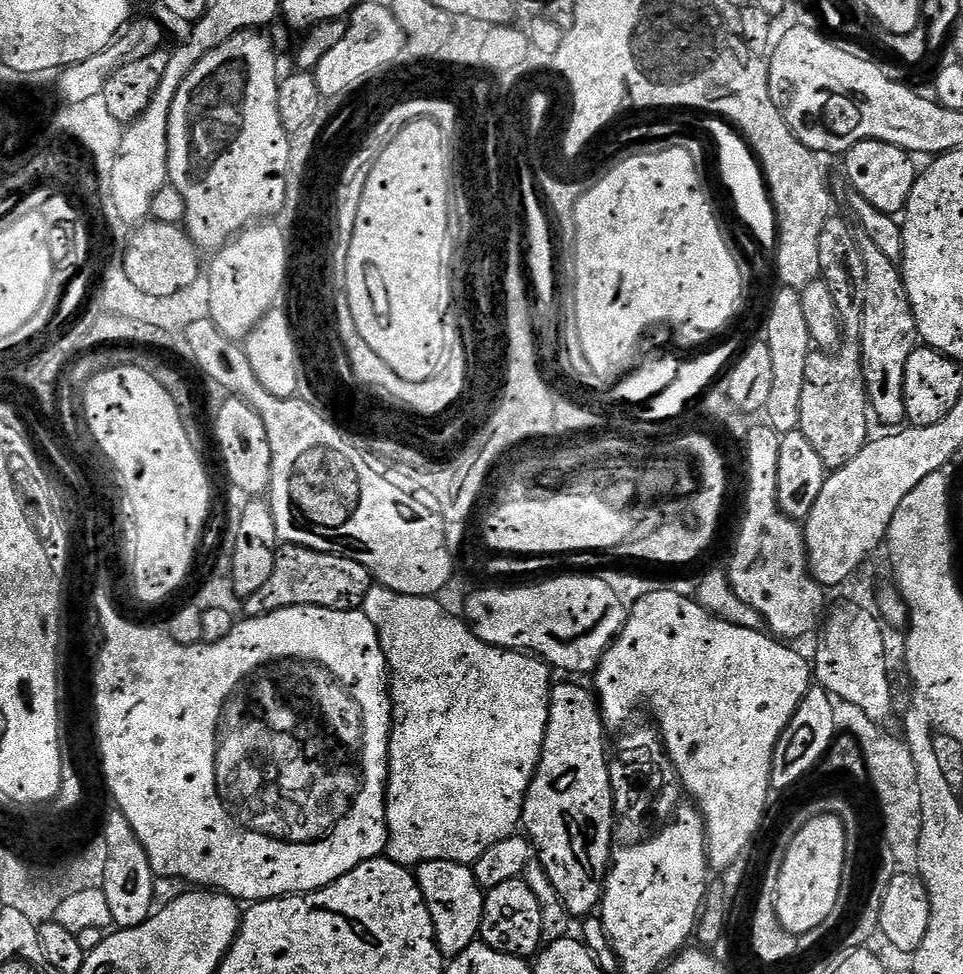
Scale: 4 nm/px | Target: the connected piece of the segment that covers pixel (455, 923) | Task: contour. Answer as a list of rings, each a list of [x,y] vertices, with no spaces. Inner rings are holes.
[[[435,860],[415,865],[414,875],[434,922],[436,945],[440,947],[441,956],[457,956],[471,944],[477,943],[486,892],[476,881],[471,867],[449,860]]]

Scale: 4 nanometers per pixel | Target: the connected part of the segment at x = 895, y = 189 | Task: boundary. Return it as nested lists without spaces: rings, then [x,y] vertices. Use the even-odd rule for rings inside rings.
[[[863,140],[843,153],[844,172],[848,175],[851,191],[858,193],[874,210],[885,212],[888,216],[903,213],[916,185],[918,167],[913,157],[904,148],[887,144],[881,140]]]

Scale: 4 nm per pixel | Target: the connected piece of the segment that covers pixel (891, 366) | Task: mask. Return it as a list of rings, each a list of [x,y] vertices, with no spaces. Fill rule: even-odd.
[[[867,238],[859,241],[862,266],[866,266],[866,286],[862,306],[862,326],[860,327],[860,369],[864,375],[864,392],[868,395],[868,406],[876,416],[888,426],[905,423],[906,402],[904,383],[906,382],[906,362],[918,346],[914,310],[906,294],[906,282],[901,265],[886,258],[878,246]]]

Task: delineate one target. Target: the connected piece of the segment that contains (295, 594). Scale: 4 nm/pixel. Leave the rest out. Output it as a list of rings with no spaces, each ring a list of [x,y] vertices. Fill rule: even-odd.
[[[284,544],[276,553],[274,570],[267,583],[243,601],[245,617],[265,616],[290,606],[318,606],[326,610],[357,611],[366,594],[374,586],[370,570],[354,558],[304,548],[300,544]]]

